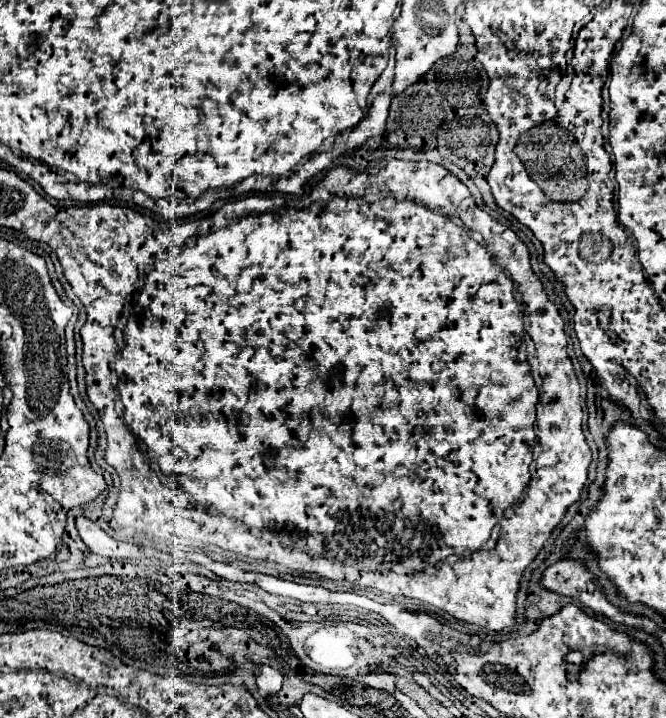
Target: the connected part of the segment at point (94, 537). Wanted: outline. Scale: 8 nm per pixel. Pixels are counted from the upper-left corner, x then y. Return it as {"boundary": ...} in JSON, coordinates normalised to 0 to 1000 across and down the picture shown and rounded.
{"boundary":[[[125,717],[116,720],[116,737],[119,737],[125,756],[146,773],[173,776],[173,779],[212,779],[212,776],[218,776],[215,765],[209,759],[173,753],[149,731],[143,731],[137,723],[131,723]]]}

